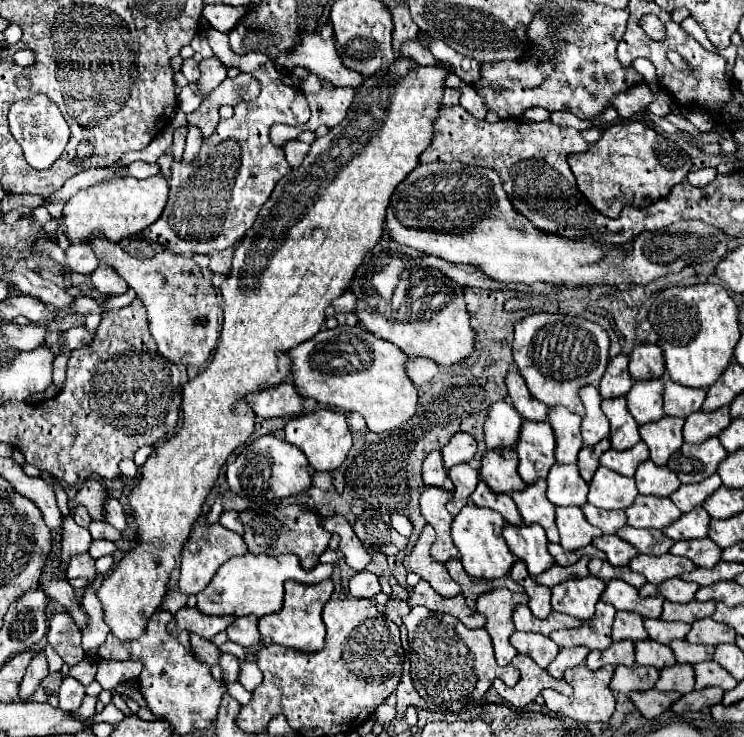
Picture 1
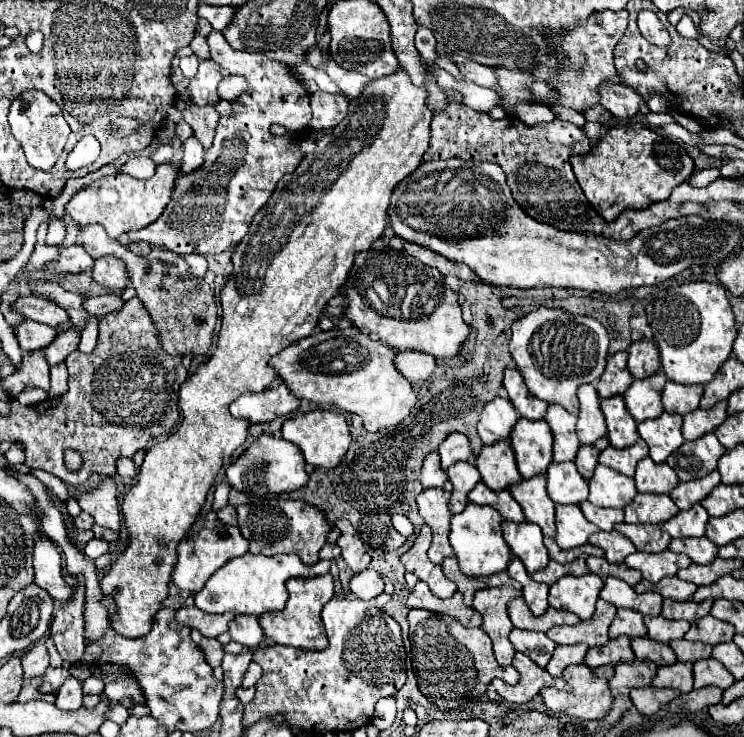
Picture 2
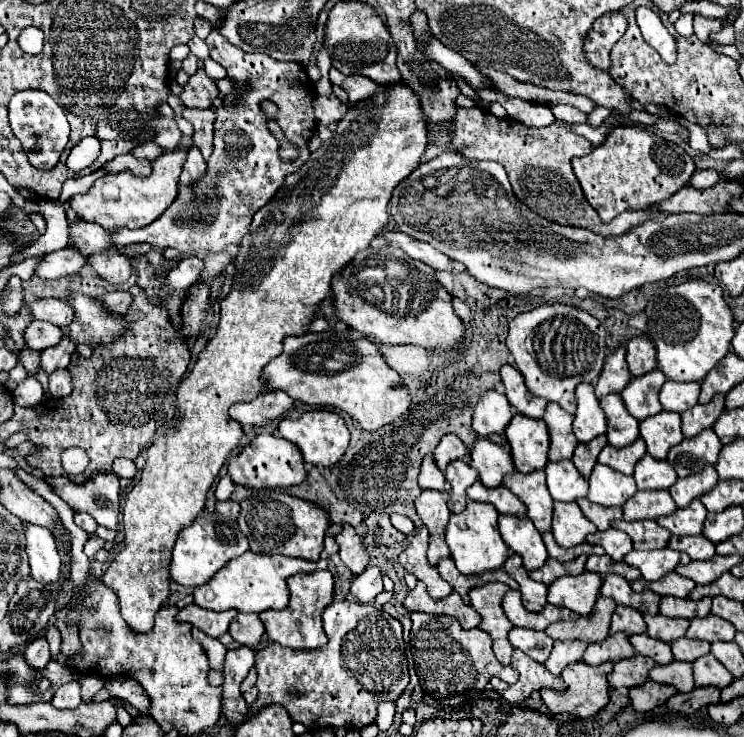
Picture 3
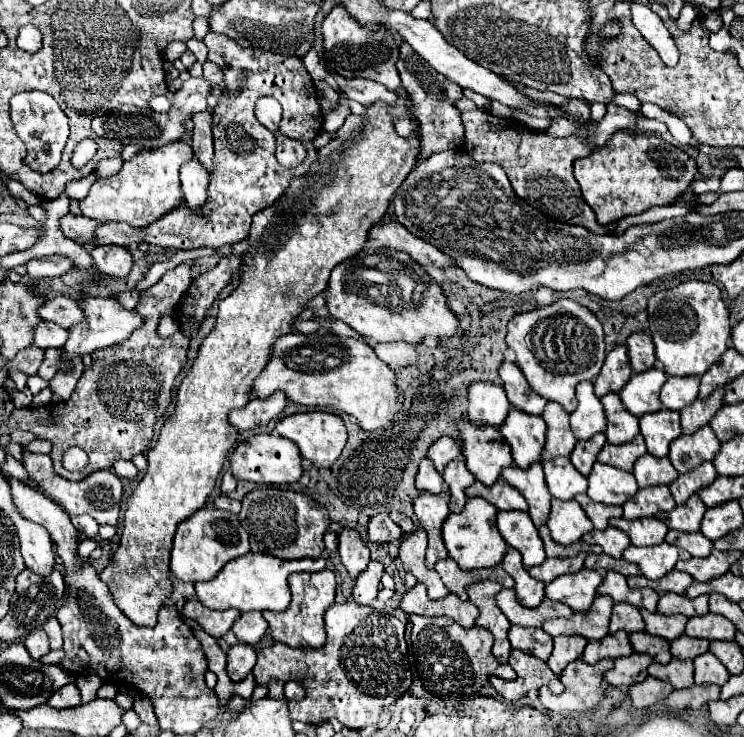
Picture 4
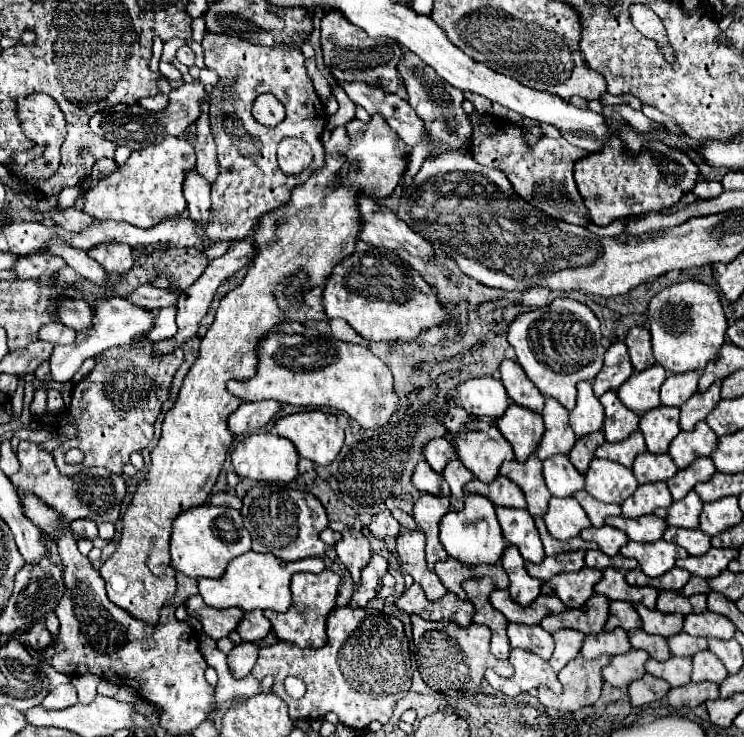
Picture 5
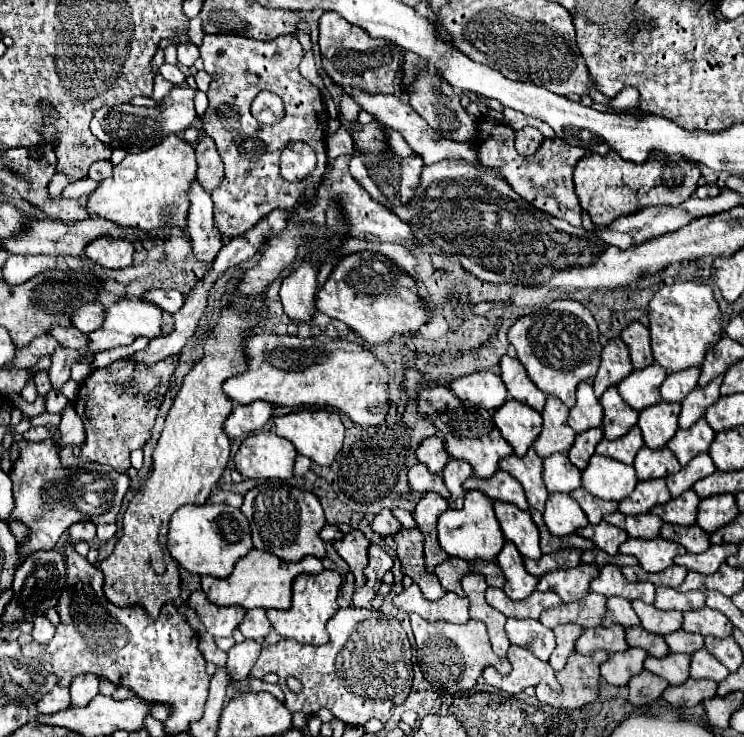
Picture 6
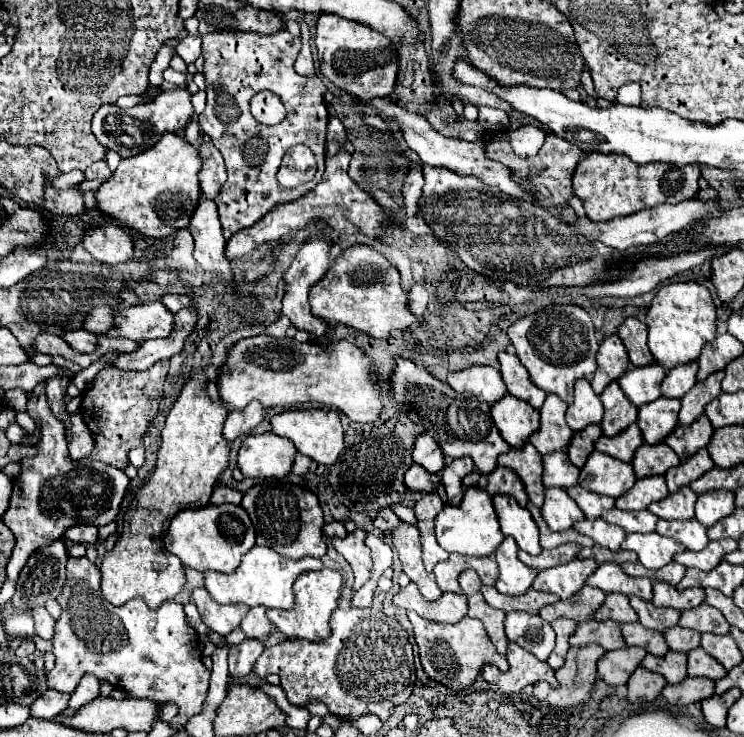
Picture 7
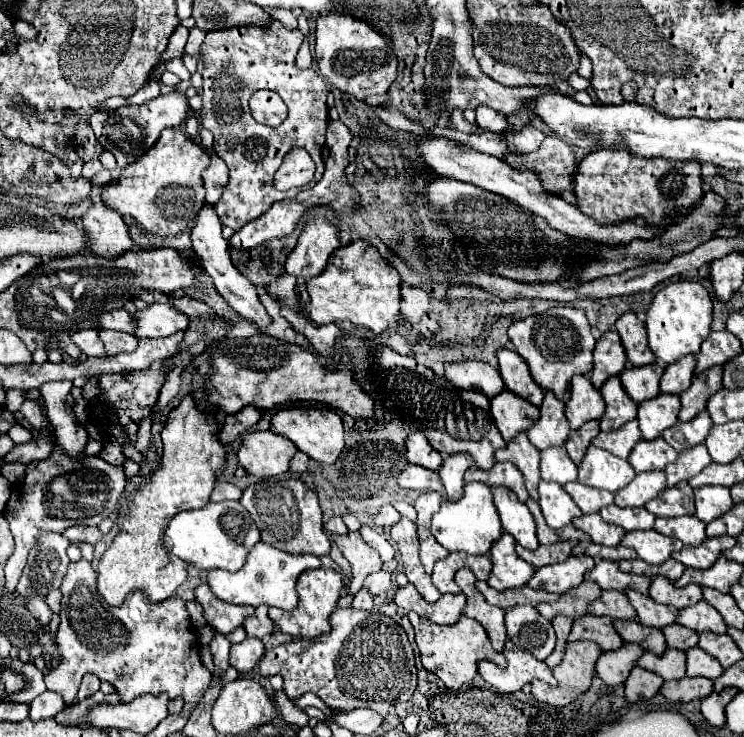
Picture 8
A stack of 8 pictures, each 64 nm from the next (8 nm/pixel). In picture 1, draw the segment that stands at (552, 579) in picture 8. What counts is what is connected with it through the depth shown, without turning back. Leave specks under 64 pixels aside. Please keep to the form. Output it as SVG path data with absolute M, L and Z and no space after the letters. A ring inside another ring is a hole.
M594 576L582 580L572 578L570 582L562 582L552 590L552 608L578 620L588 620L592 618L594 606L604 588L606 584Z

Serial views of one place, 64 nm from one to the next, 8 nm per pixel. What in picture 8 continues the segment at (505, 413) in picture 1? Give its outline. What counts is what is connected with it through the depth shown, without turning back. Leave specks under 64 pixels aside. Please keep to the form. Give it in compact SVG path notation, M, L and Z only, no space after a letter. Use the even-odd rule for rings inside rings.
M478 360L446 364L446 380L458 390L478 390L486 398L494 398L504 390L498 368Z

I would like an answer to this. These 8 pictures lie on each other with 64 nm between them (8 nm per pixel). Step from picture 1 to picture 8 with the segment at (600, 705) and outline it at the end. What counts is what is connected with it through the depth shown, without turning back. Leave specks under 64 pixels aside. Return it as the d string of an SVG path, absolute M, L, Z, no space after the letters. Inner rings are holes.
M568 642L564 660L554 668L554 678L558 686L544 684L540 680L532 682L532 696L550 706L562 708L584 694L592 684L594 664L602 654L600 646L594 642Z

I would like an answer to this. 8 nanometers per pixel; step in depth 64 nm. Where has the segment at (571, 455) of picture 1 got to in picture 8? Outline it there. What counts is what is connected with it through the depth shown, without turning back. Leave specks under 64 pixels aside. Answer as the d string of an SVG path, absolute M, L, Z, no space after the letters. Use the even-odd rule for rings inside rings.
M546 392L546 398L540 406L538 424L534 422L534 426L530 426L526 434L538 450L546 450L550 446L564 446L570 436L570 426L564 416L564 402L558 400L552 392Z

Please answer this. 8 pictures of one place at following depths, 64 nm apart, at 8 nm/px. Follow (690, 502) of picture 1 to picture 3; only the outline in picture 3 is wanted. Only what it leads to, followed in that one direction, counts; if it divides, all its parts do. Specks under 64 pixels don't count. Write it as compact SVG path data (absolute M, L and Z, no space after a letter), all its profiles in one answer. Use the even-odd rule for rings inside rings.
M706 466L700 474L692 474L688 478L676 480L676 484L668 490L678 504L678 508L686 508L692 500L710 492L718 484L718 472L714 466Z

